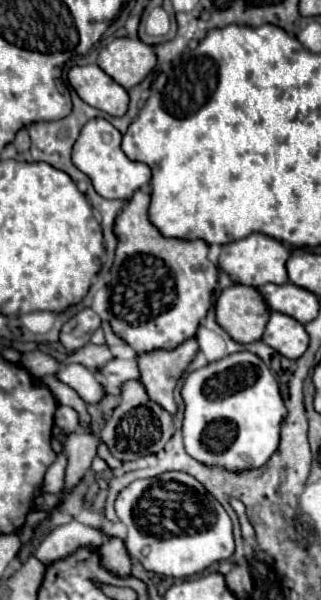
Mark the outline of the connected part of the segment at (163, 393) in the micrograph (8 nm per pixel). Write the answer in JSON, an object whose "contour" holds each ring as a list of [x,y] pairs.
{"contour":[[[188,339],[172,351],[148,351],[138,355],[140,383],[144,385],[148,397],[162,405],[168,413],[176,413],[176,403],[172,389],[182,377],[184,369],[190,365],[198,351],[196,339]]]}

